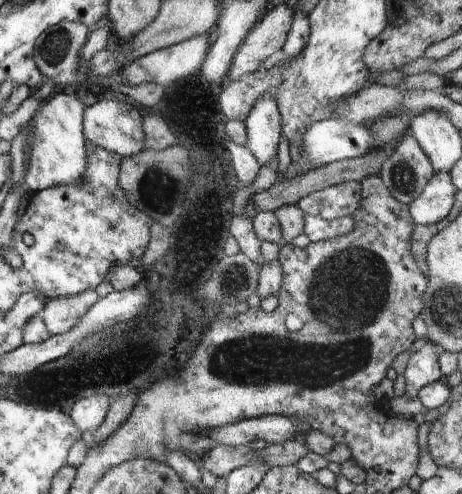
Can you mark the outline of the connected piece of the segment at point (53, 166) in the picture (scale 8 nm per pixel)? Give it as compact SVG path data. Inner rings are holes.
M58 93L51 100L45 100L29 121L28 170L24 184L31 193L82 182L88 159L83 134L83 114L86 110L86 106L75 95Z

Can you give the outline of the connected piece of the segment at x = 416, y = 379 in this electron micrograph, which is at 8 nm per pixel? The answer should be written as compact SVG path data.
M427 341L422 348L412 351L404 370L408 400L418 398L418 392L423 386L440 380L442 373L438 356L442 351L443 348L432 341Z

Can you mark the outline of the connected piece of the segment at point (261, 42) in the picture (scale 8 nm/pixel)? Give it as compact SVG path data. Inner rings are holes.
M286 5L268 7L264 11L236 51L229 70L232 81L262 68L268 56L282 50L292 26L294 11Z

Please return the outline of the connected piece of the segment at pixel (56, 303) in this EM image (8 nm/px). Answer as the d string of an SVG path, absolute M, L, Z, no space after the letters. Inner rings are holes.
M95 290L84 291L76 296L49 299L39 314L50 335L60 335L72 331L98 300Z

